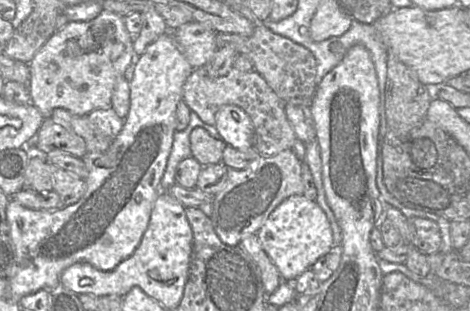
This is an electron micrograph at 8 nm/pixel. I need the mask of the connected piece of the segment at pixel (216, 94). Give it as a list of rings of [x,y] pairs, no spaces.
[[[205,65],[193,69],[184,83],[182,101],[208,125],[215,124],[215,115],[224,105],[232,104],[242,108],[252,120],[254,126],[253,148],[261,156],[274,156],[281,151],[292,150],[297,139],[285,114],[285,102],[276,95],[265,79],[254,70],[244,72],[232,67],[225,76],[211,78],[207,75]]]

